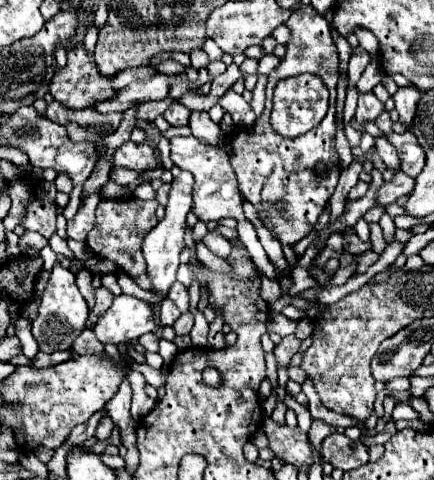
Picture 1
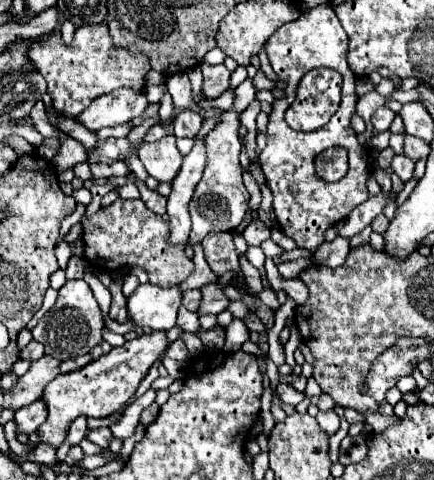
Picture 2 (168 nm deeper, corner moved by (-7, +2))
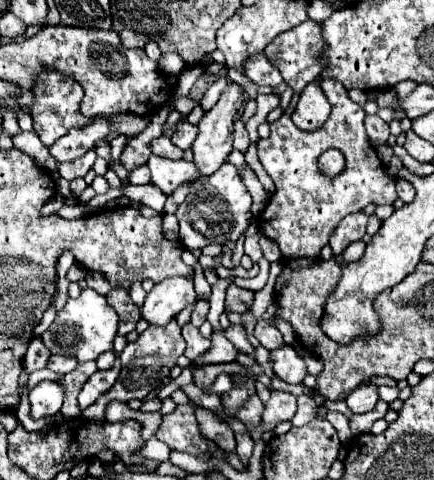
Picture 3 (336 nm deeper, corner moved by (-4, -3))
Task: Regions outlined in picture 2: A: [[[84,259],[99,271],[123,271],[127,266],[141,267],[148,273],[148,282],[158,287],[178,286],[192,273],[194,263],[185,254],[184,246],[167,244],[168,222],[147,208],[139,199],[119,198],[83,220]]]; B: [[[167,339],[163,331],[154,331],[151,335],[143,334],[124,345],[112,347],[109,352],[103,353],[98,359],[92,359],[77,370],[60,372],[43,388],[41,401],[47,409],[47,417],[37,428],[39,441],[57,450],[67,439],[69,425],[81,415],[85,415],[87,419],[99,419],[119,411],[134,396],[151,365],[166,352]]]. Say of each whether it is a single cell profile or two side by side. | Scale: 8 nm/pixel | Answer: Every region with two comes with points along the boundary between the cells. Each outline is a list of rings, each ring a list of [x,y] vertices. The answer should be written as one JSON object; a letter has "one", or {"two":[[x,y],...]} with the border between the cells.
{"A":"one","B":"one"}

